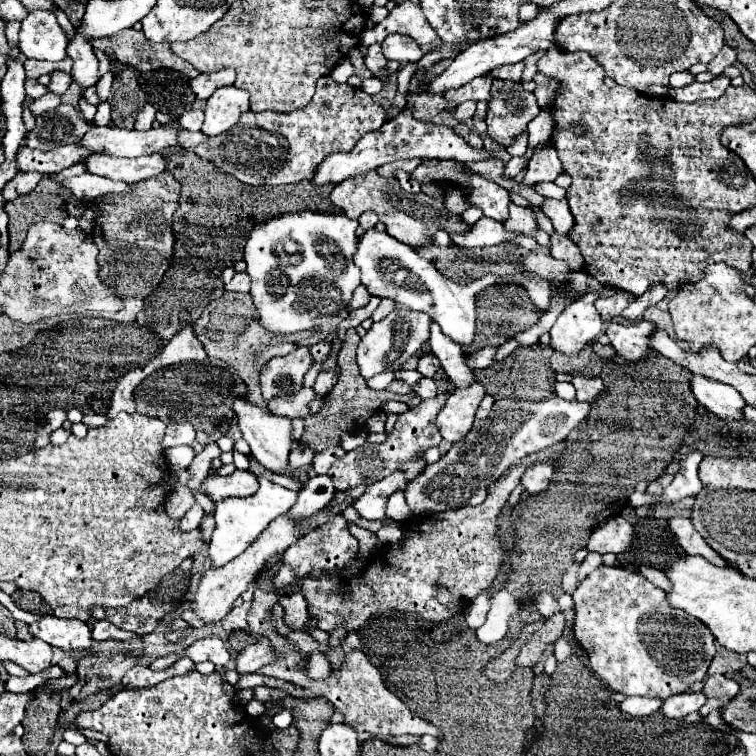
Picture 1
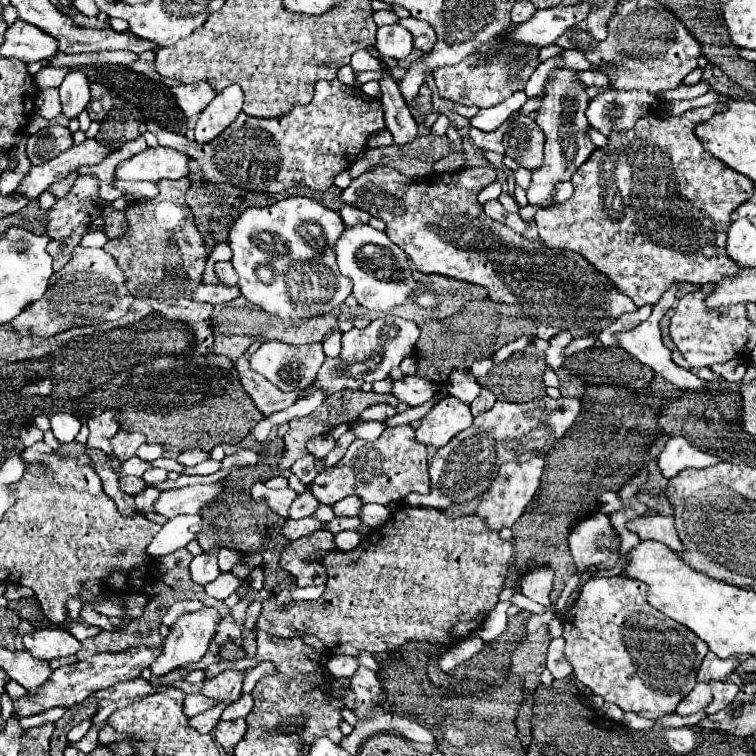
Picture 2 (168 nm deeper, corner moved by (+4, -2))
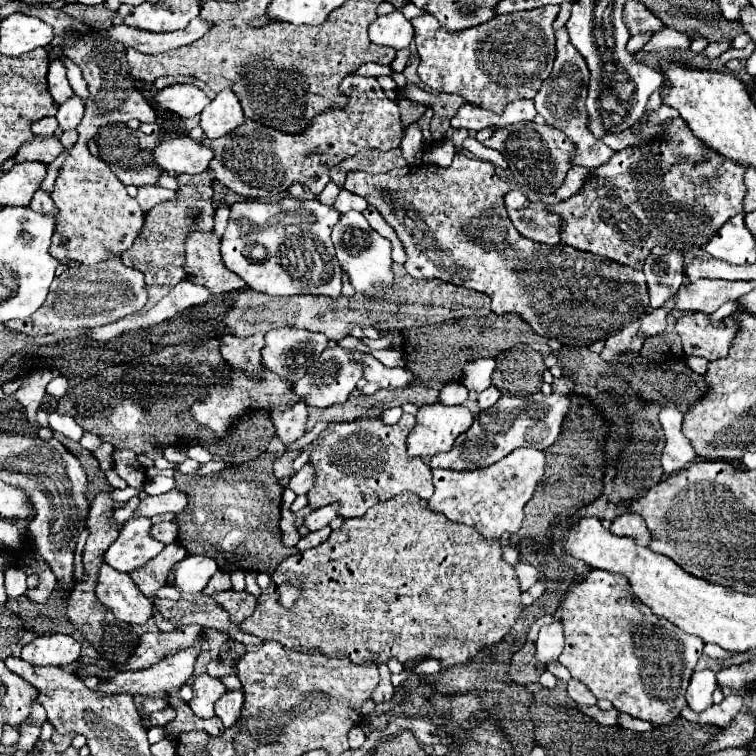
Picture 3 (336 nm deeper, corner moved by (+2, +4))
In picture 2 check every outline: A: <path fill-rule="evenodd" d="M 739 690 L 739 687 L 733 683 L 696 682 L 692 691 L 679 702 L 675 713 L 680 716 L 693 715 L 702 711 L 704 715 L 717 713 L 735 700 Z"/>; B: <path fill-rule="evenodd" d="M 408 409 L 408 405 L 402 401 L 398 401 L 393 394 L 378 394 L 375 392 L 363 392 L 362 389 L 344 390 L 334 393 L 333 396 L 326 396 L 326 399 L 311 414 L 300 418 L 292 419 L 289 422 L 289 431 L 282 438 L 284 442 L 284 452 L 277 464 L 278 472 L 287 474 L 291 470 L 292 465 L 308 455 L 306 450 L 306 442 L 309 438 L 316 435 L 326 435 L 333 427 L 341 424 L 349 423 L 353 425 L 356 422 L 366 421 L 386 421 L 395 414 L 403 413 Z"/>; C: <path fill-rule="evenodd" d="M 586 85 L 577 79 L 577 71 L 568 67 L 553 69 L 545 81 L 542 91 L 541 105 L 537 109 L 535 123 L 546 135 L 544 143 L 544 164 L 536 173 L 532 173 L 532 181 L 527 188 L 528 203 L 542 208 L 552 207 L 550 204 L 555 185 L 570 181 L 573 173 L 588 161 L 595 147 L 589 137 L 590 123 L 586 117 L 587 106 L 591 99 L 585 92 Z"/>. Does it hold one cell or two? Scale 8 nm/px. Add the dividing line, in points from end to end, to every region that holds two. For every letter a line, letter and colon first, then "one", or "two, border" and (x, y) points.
A: two, border (710, 682), (712, 698), (704, 710)
B: two, border (397, 413), (390, 404), (372, 404), (355, 418), (356, 421)
C: one

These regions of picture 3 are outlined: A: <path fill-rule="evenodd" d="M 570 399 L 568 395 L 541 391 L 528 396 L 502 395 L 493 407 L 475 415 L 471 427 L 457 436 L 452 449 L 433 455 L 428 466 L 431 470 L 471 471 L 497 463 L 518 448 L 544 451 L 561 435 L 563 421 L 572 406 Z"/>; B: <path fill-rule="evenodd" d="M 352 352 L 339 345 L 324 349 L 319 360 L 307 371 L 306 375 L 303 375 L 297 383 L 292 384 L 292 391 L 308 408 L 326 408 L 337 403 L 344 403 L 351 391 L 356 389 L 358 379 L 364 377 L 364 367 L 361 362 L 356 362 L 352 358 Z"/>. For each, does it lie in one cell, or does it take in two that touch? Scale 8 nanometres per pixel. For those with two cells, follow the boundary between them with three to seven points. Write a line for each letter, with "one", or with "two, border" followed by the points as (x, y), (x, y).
A: one
B: one

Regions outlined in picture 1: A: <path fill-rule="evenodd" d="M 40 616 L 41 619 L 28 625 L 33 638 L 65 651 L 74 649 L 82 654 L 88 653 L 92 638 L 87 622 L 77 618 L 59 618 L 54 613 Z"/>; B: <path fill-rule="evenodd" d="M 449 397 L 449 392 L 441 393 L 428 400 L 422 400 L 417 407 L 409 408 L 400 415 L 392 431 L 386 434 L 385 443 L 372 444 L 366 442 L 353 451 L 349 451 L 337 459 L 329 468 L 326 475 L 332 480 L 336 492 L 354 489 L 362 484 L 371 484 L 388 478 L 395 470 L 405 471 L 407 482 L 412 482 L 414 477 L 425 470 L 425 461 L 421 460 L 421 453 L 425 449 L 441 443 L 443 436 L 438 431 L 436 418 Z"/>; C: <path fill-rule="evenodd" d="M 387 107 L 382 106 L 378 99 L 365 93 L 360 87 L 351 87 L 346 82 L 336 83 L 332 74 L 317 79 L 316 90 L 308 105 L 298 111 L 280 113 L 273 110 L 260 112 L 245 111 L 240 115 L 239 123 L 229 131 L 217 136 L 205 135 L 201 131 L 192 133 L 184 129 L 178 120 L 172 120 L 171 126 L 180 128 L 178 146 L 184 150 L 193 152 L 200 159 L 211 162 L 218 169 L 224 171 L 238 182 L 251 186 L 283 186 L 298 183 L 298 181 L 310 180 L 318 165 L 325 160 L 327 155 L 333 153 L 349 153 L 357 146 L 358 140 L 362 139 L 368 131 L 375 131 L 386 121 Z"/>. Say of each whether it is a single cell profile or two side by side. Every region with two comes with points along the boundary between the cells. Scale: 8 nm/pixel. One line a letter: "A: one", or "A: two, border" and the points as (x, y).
A: one
B: one
C: one

